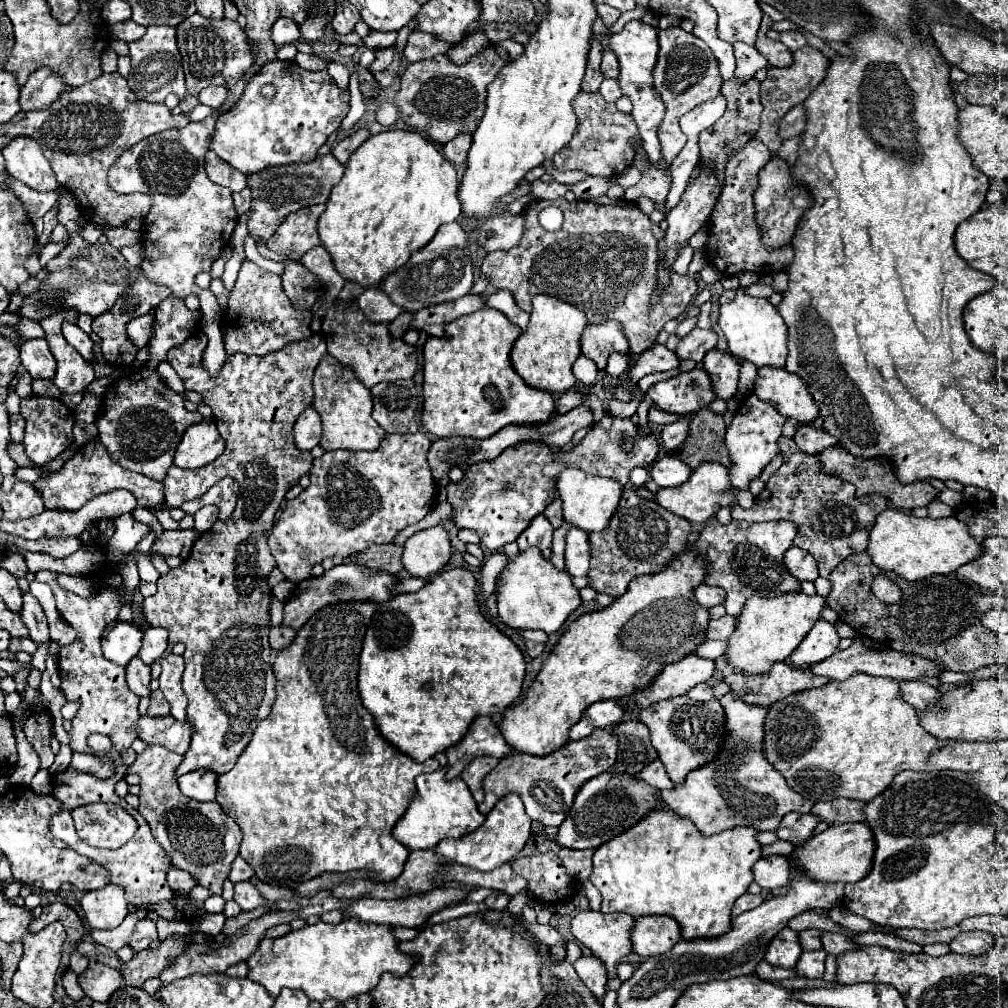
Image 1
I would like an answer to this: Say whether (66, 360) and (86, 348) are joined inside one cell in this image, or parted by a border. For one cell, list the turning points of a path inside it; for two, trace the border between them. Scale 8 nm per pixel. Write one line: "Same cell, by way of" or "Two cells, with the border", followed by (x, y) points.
Two cells, with the border (77, 323), (65, 322), (62, 325), (63, 338), (88, 363), (92, 363)

